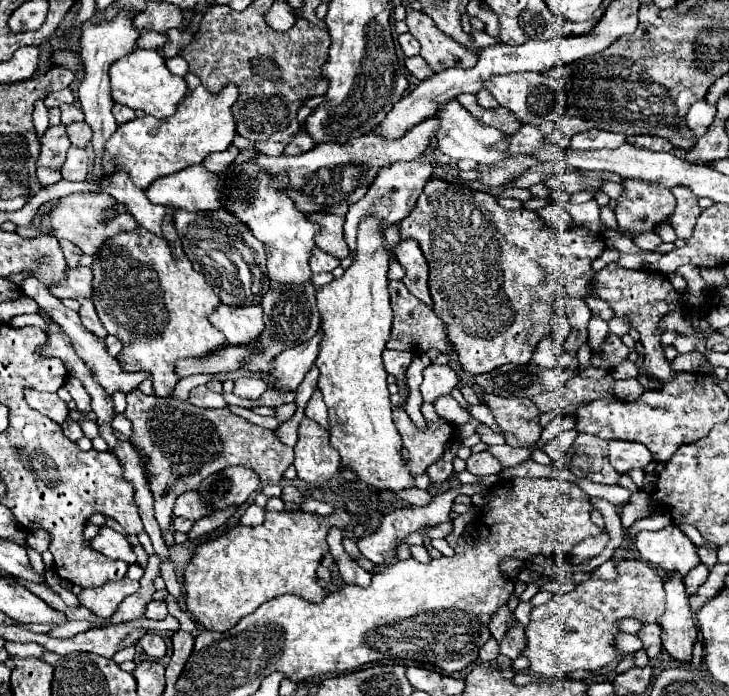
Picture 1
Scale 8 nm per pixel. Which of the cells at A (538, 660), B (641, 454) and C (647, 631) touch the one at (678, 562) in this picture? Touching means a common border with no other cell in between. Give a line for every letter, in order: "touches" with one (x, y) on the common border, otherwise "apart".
A: touches (653, 566)
B: apart
C: apart

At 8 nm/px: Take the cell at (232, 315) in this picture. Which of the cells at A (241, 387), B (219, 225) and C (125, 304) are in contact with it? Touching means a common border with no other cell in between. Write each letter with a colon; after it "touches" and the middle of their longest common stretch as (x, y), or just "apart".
A: apart
B: touches (239, 305)
C: touches (215, 326)

